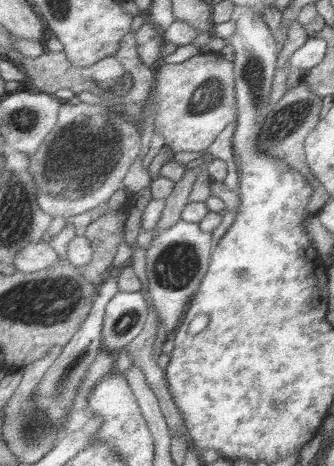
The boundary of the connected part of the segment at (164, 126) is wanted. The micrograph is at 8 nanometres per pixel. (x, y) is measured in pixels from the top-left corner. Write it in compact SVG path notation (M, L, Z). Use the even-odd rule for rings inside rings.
M220 53L194 55L182 63L164 63L162 67L154 67L156 87L150 97L150 103L156 101L154 131L164 137L174 155L178 151L196 153L208 149L228 125L238 123L232 67L234 65L224 61Z

